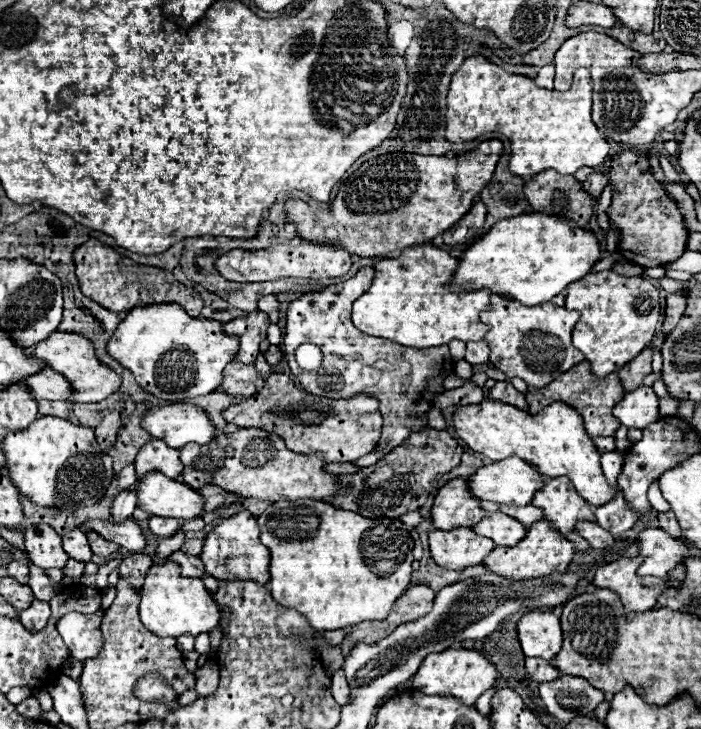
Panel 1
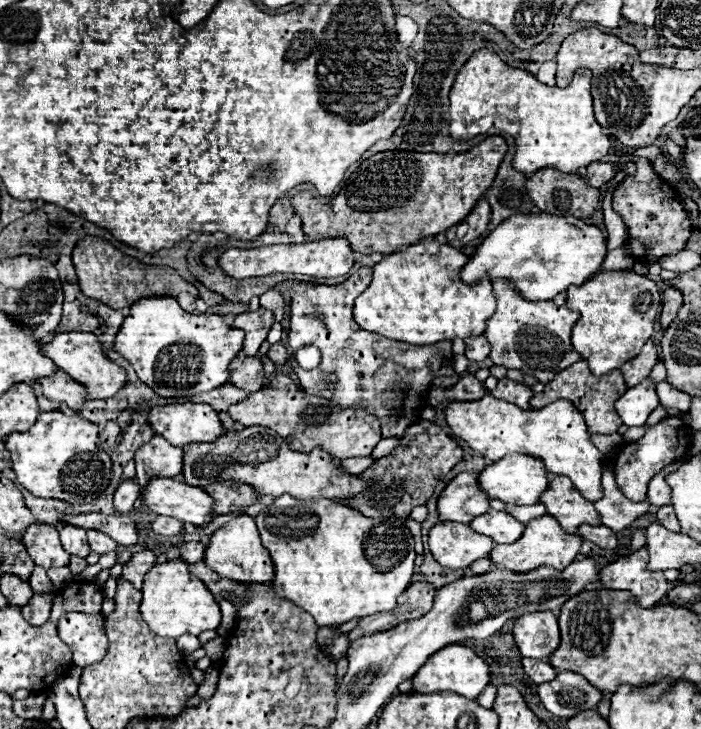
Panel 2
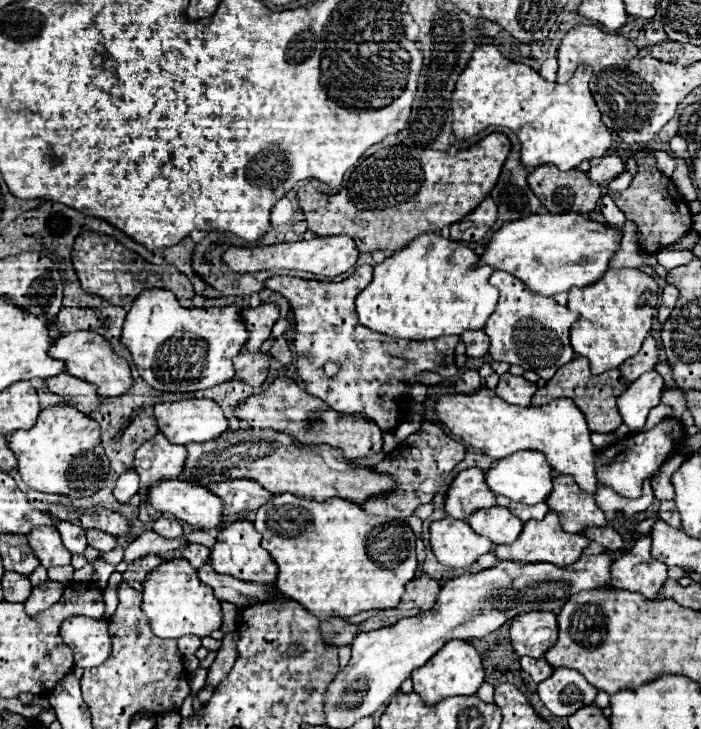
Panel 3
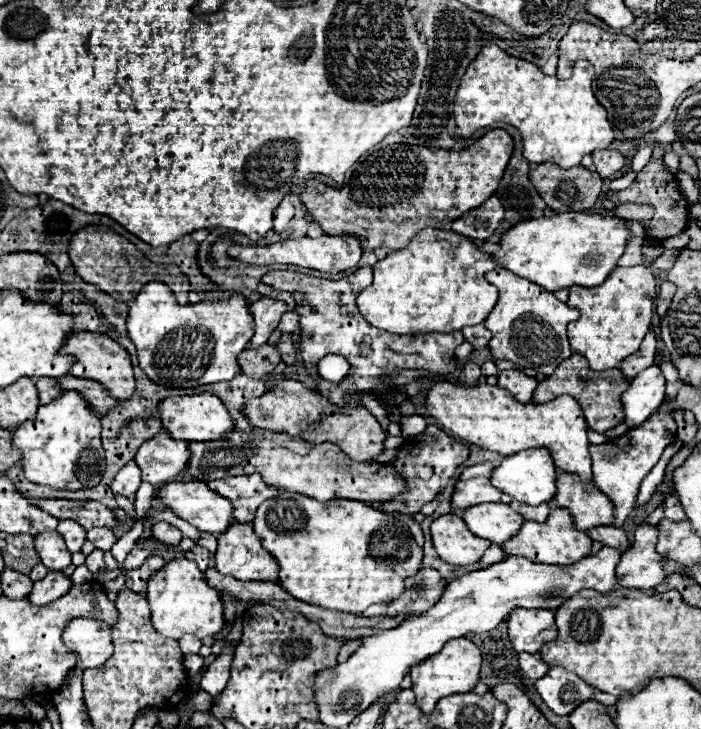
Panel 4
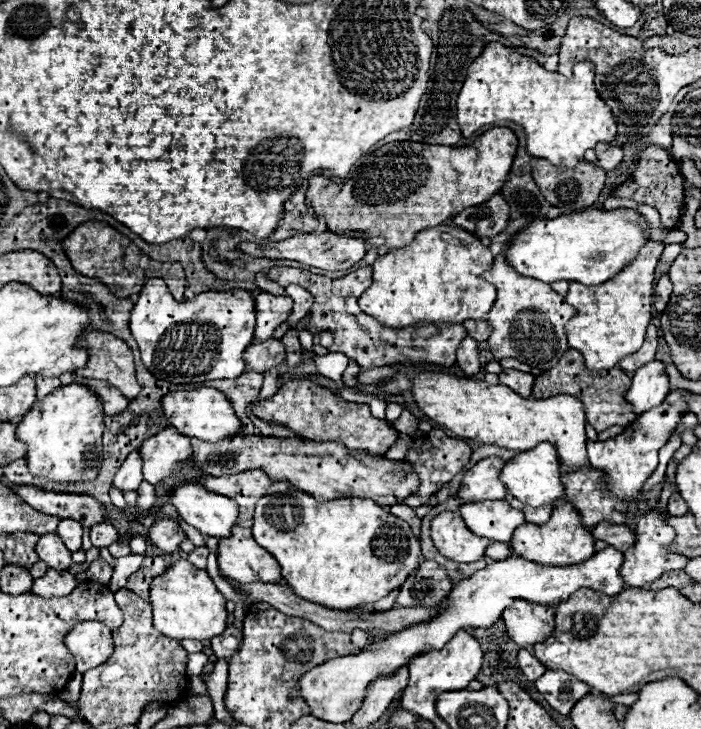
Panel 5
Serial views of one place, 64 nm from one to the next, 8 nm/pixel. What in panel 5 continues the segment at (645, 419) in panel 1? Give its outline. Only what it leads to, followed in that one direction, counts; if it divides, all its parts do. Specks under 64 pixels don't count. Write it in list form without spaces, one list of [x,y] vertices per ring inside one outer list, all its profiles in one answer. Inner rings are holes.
[[[648,362],[642,370],[636,370],[632,376],[632,386],[626,392],[626,402],[632,404],[632,412],[642,416],[646,410],[660,406],[668,394],[668,376],[664,362]]]

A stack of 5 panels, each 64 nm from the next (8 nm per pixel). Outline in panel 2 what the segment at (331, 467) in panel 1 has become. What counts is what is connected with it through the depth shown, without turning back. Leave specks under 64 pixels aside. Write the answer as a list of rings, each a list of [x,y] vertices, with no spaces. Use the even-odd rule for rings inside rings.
[[[368,456],[368,458],[352,458],[352,460],[344,460],[344,462],[340,462],[338,464],[338,468],[340,470],[344,470],[346,474],[360,474],[364,468],[368,468],[370,464],[372,464],[374,460]]]

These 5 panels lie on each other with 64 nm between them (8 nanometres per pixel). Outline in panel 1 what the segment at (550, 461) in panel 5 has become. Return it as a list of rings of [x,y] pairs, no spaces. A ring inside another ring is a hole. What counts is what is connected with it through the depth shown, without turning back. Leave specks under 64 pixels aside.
[[[506,458],[502,462],[492,462],[482,468],[478,468],[474,474],[468,476],[468,488],[474,498],[478,500],[488,500],[496,504],[516,504],[516,506],[526,506],[532,502],[532,496],[538,488],[542,488],[544,480],[542,476],[526,462],[520,458]]]

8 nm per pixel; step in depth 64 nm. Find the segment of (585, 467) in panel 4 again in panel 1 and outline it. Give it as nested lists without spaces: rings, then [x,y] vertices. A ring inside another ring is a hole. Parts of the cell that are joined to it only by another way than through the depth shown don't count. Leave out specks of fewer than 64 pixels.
[[[484,400],[478,406],[462,406],[456,408],[452,424],[458,436],[474,450],[490,458],[492,462],[500,462],[510,456],[518,456],[524,462],[532,464],[542,476],[556,478],[568,476],[578,490],[578,494],[594,508],[604,506],[614,500],[616,486],[610,486],[600,468],[600,452],[584,430],[582,416],[566,406],[564,402],[556,402],[546,406],[536,416],[530,416],[524,410],[512,408],[502,402]]]

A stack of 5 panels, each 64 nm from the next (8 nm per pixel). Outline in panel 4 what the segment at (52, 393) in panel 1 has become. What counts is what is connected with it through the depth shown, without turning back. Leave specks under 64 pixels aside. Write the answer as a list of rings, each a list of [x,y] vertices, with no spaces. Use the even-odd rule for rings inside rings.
[[[70,374],[66,376],[60,376],[58,378],[58,384],[60,384],[60,390],[76,390],[92,410],[96,410],[98,414],[106,414],[106,410],[112,410],[114,398],[110,398],[102,386],[98,386],[98,382],[90,382],[90,380],[82,380],[82,378],[74,378]]]

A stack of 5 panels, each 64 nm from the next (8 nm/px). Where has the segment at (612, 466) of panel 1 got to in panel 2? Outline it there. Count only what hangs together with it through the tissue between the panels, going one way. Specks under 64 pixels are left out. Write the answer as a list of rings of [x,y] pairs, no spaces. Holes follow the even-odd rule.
[[[604,454],[604,462],[602,462],[602,488],[604,488],[604,498],[598,500],[594,506],[602,518],[602,524],[614,532],[620,532],[624,528],[628,528],[636,518],[644,516],[644,512],[648,512],[650,502],[638,504],[638,502],[630,502],[624,500],[622,492],[614,482],[614,468],[612,468],[612,460],[610,454]]]

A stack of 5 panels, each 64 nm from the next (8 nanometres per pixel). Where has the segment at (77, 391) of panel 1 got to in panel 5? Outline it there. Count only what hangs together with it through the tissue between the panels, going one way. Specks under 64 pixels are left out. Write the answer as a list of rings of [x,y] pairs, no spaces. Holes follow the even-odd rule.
[[[84,332],[80,342],[76,344],[80,348],[86,348],[88,352],[88,362],[84,368],[74,370],[76,376],[82,378],[94,378],[94,380],[104,380],[110,386],[118,388],[122,396],[126,398],[136,398],[140,394],[140,386],[136,382],[136,372],[134,372],[134,356],[132,350],[116,336],[106,334],[106,332]]]

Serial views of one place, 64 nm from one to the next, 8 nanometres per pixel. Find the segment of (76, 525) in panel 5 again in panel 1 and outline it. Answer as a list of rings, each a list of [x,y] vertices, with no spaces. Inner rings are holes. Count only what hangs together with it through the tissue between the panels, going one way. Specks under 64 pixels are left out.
[[[72,530],[64,536],[64,550],[72,560],[78,560],[78,562],[90,562],[92,558],[86,532],[82,530]]]

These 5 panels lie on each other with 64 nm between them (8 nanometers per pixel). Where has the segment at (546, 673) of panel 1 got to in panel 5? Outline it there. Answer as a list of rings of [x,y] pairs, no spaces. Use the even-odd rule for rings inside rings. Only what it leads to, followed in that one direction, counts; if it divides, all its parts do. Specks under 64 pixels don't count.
[[[530,650],[518,652],[518,664],[530,682],[538,680],[546,672],[546,666],[542,666],[542,662],[538,662],[538,658],[534,658],[534,654]]]

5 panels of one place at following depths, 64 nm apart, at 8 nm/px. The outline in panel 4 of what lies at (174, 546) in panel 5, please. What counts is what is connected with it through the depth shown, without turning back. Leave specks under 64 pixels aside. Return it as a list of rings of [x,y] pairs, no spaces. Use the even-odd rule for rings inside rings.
[[[156,522],[156,524],[152,526],[152,534],[154,534],[160,542],[164,542],[164,544],[168,544],[168,546],[178,546],[180,540],[182,540],[182,532],[180,532],[176,526],[168,524],[168,522]]]

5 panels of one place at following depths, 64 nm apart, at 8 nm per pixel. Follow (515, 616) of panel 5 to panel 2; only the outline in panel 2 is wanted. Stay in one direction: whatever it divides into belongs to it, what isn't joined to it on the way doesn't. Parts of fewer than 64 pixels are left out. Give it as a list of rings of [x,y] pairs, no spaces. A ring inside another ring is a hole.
[[[552,612],[524,614],[514,624],[514,640],[526,658],[550,658],[560,644],[558,618]]]

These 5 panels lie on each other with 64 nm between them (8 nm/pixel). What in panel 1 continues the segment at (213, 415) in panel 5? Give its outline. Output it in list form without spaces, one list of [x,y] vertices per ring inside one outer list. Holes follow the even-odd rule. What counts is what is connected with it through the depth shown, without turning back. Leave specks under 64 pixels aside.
[[[170,404],[170,406],[154,406],[146,412],[146,416],[142,418],[142,428],[158,440],[164,440],[170,448],[182,448],[190,442],[194,444],[206,444],[214,438],[216,428],[208,422],[208,414],[204,410],[198,410],[198,406],[194,404]]]

